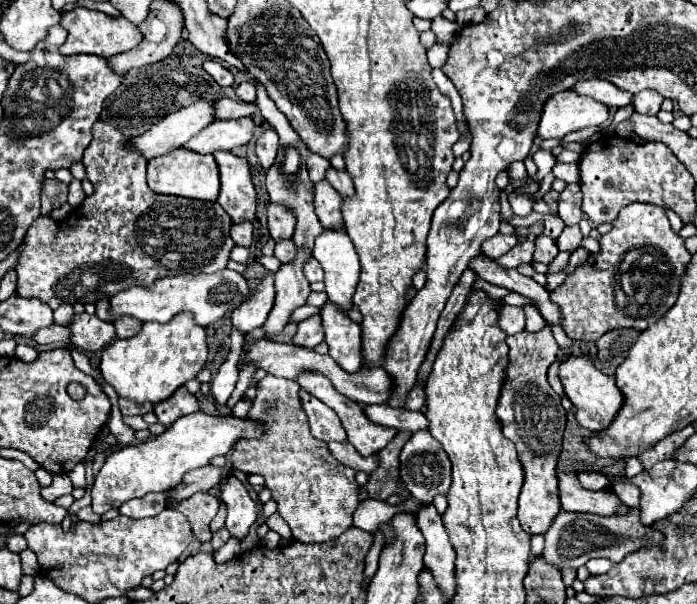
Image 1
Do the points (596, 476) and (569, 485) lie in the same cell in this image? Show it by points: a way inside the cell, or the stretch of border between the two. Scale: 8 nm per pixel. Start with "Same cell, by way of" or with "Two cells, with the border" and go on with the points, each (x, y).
Two cells, with the border (577, 473), (578, 481), (580, 481), (581, 486), (585, 487), (586, 489), (594, 491), (611, 489)

